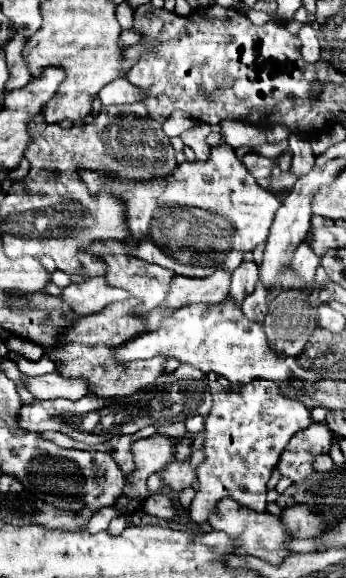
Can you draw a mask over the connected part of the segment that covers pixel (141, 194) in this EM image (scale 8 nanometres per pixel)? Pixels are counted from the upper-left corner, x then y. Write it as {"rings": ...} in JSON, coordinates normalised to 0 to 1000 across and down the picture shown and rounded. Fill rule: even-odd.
{"rings":[[[653,246],[607,256],[601,280],[532,280],[474,311],[347,315],[306,294],[231,294],[231,304],[266,339],[295,325],[318,325],[353,343],[382,415],[399,419],[393,443],[549,481],[595,481],[624,467],[676,471],[705,436],[728,436],[769,419],[792,367],[815,353],[723,304]],[[514,429],[543,436],[514,436]]]}

